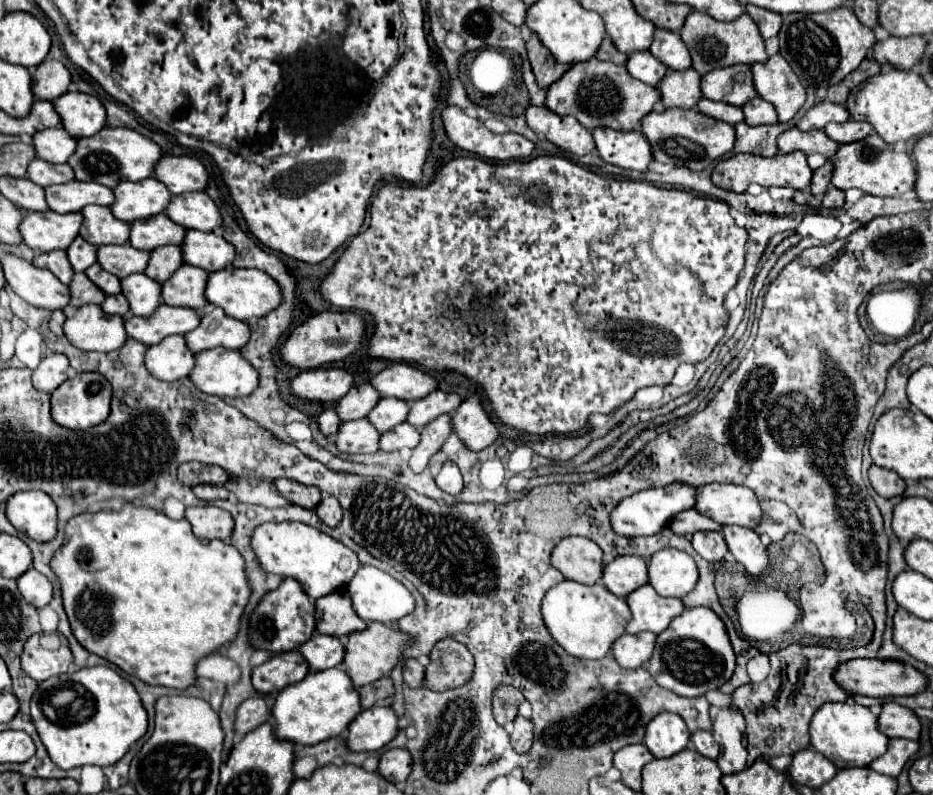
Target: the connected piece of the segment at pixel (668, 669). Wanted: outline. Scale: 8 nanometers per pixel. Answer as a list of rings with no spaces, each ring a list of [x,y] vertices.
[[[694,606],[694,608],[688,608],[684,610],[684,614],[676,616],[670,626],[660,632],[656,636],[656,646],[654,646],[654,652],[652,652],[652,658],[648,662],[648,672],[650,676],[666,690],[672,690],[680,696],[688,696],[688,698],[694,698],[694,696],[702,696],[706,694],[708,690],[716,690],[720,688],[724,682],[730,680],[732,672],[734,672],[734,650],[732,650],[732,644],[728,640],[728,634],[726,634],[726,628],[724,628],[724,622],[710,610],[710,608],[704,608],[704,606]]]

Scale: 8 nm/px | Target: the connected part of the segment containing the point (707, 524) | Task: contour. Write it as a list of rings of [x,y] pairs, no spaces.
[[[684,510],[680,512],[668,526],[674,534],[682,534],[682,536],[690,536],[698,530],[720,530],[722,526],[718,526],[716,522],[708,520],[706,516],[700,516],[696,510]]]

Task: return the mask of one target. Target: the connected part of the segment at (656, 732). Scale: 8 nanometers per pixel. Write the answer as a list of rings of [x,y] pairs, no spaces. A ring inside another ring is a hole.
[[[662,712],[646,724],[644,744],[654,754],[654,758],[674,756],[676,752],[688,746],[688,740],[690,730],[686,728],[686,722],[678,714]]]

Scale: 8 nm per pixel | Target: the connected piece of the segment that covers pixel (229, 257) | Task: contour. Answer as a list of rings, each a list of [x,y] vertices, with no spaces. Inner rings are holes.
[[[188,230],[182,248],[184,264],[200,266],[208,272],[228,268],[236,258],[236,248],[214,232]]]

